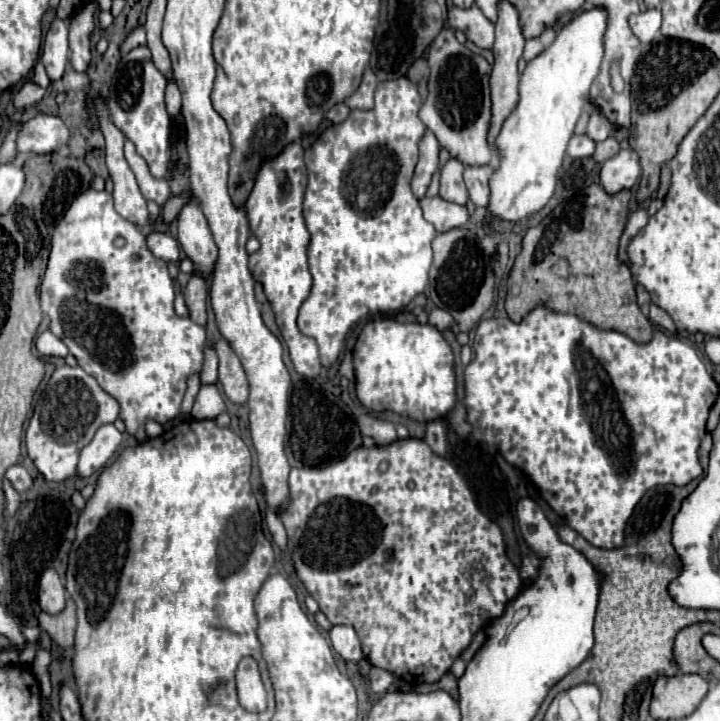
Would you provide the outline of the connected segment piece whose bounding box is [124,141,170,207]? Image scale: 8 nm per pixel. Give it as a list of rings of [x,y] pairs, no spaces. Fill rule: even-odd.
[[[132,141],[124,143],[124,157],[126,157],[130,169],[136,175],[136,181],[138,181],[138,187],[140,187],[144,199],[146,201],[154,201],[154,203],[158,203],[162,207],[166,203],[166,199],[170,197],[168,181],[166,179],[156,179],[150,173],[146,161],[142,161],[142,157],[136,153],[136,147],[134,147]]]

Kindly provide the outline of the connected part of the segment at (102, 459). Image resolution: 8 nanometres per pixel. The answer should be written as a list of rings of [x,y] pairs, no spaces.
[[[112,423],[102,425],[96,431],[94,439],[80,451],[78,475],[90,477],[96,471],[100,471],[108,463],[108,459],[116,453],[120,441],[122,441],[122,433]]]

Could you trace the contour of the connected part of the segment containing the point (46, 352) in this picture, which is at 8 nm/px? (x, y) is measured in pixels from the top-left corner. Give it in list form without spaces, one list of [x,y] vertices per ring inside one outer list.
[[[44,331],[38,335],[36,349],[44,357],[66,357],[68,355],[68,347],[64,345],[64,341],[60,337],[54,337],[54,333],[50,331]]]

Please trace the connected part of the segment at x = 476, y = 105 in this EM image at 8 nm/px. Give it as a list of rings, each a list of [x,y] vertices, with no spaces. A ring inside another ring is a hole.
[[[444,27],[430,47],[428,65],[428,97],[420,107],[422,123],[434,131],[438,143],[448,149],[454,159],[462,161],[462,165],[488,165],[494,155],[488,143],[488,131],[492,121],[490,63],[464,47],[456,39],[454,29]]]

